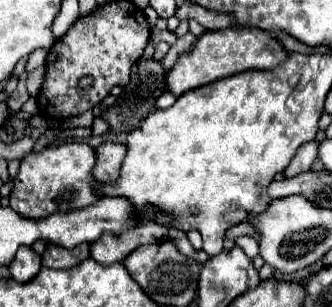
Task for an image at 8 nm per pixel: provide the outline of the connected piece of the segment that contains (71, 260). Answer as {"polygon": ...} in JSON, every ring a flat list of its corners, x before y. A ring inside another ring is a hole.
{"polygon":[[49,243,45,253,41,255,41,265,51,267,51,269,71,269,87,257,89,257,89,245,87,243,79,245,79,253,77,253,77,249,55,247]]}

